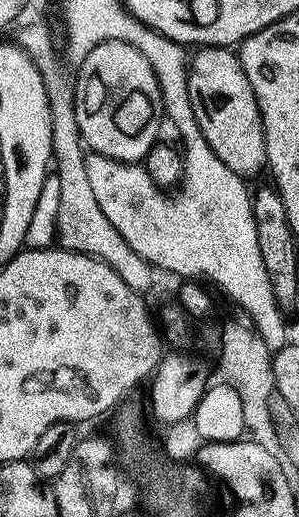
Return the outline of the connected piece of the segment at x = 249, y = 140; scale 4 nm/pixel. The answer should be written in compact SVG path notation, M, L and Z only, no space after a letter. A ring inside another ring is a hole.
M203 47L189 61L189 99L203 137L215 155L233 173L244 179L257 176L267 164L263 117L253 87L238 56L230 48Z

